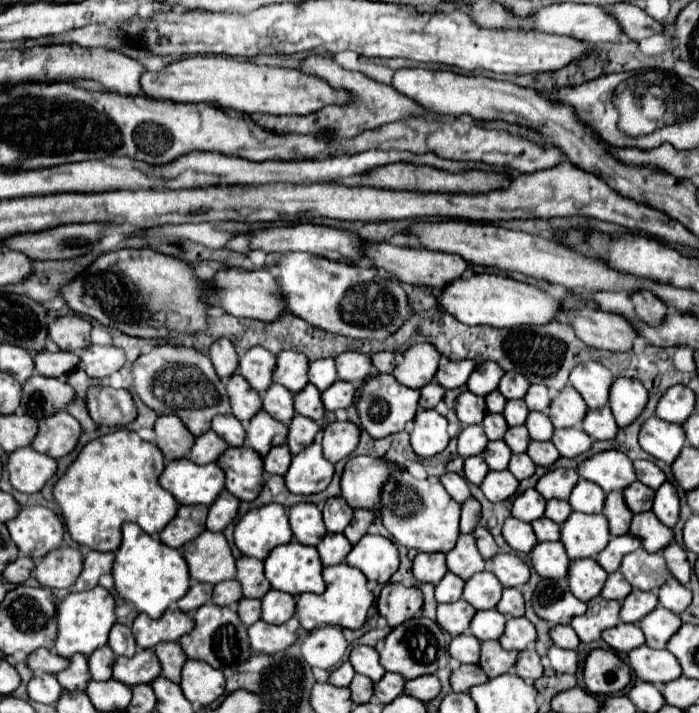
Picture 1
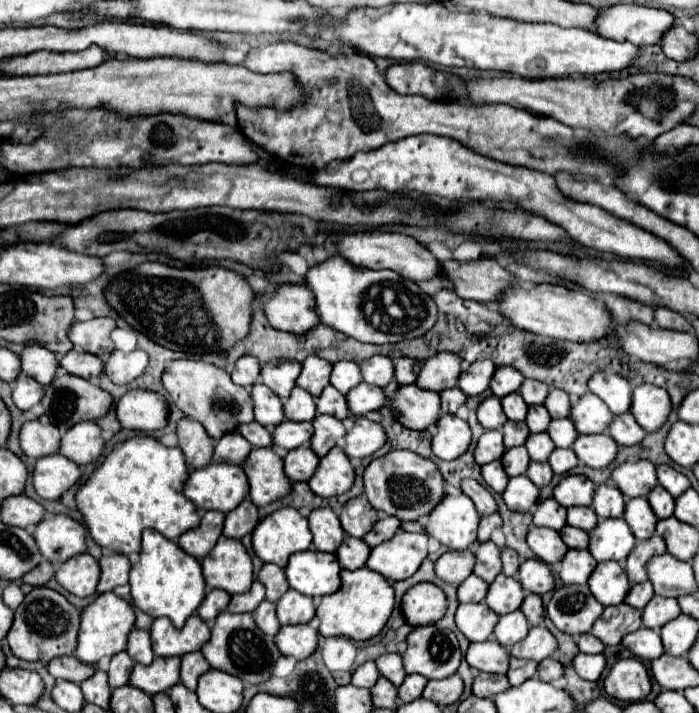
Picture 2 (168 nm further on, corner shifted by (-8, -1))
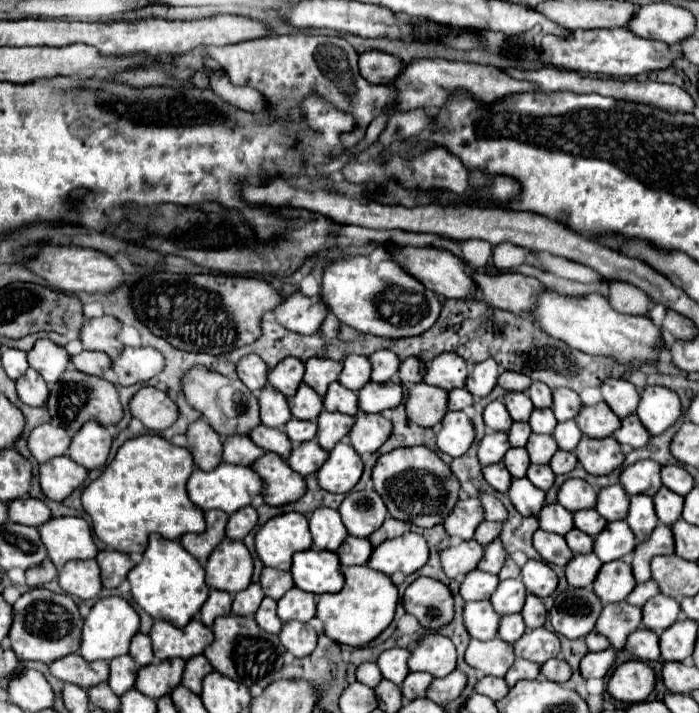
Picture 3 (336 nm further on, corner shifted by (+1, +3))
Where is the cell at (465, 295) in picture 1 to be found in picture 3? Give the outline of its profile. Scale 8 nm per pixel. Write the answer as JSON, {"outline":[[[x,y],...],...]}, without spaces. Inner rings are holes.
{"outline":[[[542,290],[530,316],[544,334],[586,354],[612,356],[622,364],[642,364],[658,358],[658,350],[654,346],[660,342],[662,330],[646,316],[616,312],[602,294],[564,296],[554,290]]]}

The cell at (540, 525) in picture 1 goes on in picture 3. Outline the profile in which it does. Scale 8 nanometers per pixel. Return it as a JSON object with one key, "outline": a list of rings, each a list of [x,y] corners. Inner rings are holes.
{"outline":[[[572,528],[564,538],[566,538],[566,542],[568,542],[568,546],[570,546],[570,550],[574,554],[586,554],[586,552],[590,552],[592,538],[586,532]]]}

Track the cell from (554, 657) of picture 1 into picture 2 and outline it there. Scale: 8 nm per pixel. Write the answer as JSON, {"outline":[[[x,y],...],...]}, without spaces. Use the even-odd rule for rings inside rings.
{"outline":[[[577,654],[575,660],[573,660],[573,666],[575,666],[575,672],[583,678],[583,680],[589,680],[589,682],[599,682],[605,666],[607,666],[607,660],[603,654]]]}

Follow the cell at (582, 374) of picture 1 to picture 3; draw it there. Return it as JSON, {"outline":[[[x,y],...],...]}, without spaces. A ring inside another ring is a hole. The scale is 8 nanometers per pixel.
{"outline":[[[606,378],[600,384],[600,392],[602,392],[604,402],[620,418],[624,418],[624,414],[634,412],[638,406],[638,398],[640,398],[638,388],[626,380],[622,380],[622,378]]]}

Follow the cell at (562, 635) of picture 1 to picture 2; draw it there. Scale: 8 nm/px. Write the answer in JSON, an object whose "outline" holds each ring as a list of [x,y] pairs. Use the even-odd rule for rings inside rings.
{"outline":[[[583,634],[577,638],[577,646],[581,652],[585,654],[601,654],[605,650],[605,644],[599,642],[599,638],[595,638],[593,634]]]}

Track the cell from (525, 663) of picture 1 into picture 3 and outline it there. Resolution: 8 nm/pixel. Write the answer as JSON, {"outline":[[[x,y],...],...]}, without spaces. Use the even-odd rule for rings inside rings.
{"outline":[[[554,658],[554,660],[544,662],[540,666],[540,676],[548,678],[552,682],[566,682],[570,678],[570,674],[572,674],[570,666],[564,660],[560,660],[560,658]]]}

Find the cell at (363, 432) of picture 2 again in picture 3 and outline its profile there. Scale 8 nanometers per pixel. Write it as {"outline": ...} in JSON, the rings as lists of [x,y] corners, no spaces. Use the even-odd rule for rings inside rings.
{"outline":[[[358,412],[356,422],[348,434],[350,446],[362,456],[366,452],[376,452],[386,438],[390,436],[390,420],[382,418],[380,414],[366,414]]]}

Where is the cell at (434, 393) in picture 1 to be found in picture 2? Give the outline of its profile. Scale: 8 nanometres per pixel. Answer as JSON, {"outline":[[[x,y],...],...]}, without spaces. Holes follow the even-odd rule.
{"outline":[[[457,386],[441,392],[441,408],[447,414],[455,414],[459,406],[463,406],[465,402],[467,402],[467,394],[463,394],[463,390],[459,390]]]}

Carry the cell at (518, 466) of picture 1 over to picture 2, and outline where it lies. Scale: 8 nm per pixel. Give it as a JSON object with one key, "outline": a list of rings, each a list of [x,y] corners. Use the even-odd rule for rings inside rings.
{"outline":[[[531,462],[529,468],[527,468],[527,476],[535,486],[543,488],[543,486],[547,486],[551,482],[553,470],[551,470],[551,466],[547,462]]]}

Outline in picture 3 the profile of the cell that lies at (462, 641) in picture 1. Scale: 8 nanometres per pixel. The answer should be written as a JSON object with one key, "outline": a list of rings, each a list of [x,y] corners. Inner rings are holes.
{"outline":[[[492,638],[486,642],[470,640],[464,658],[480,674],[502,678],[514,662],[514,652],[510,650],[510,644],[500,638]]]}

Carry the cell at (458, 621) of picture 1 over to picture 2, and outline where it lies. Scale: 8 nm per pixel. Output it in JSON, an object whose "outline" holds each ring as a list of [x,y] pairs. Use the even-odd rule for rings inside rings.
{"outline":[[[485,602],[459,604],[457,614],[455,614],[457,628],[467,638],[471,638],[471,642],[485,642],[485,640],[489,640],[497,620],[499,620],[499,616],[493,610],[489,610],[489,606]]]}

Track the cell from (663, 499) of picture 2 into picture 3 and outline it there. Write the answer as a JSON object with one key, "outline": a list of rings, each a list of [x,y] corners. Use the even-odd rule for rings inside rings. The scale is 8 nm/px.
{"outline":[[[664,486],[654,494],[654,508],[656,508],[656,516],[660,522],[664,524],[672,524],[680,518],[682,514],[682,496],[674,494],[672,490],[666,490]]]}

